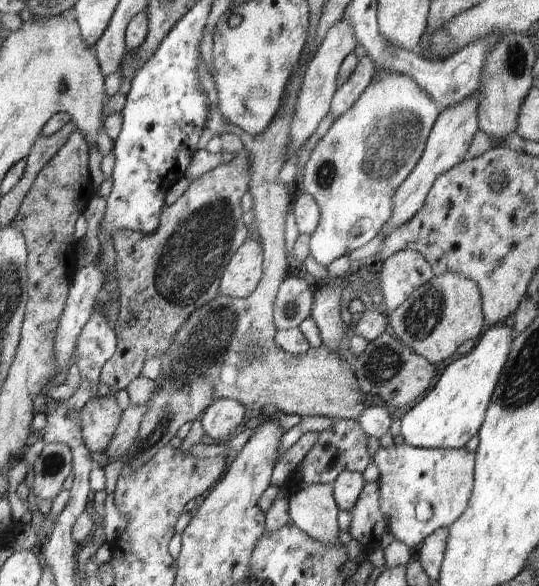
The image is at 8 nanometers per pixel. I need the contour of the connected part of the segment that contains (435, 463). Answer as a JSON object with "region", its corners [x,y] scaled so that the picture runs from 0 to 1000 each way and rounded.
{"region":[[[761,758],[698,770],[688,783],[703,804],[705,872],[718,906],[753,933],[783,927],[818,899],[833,901],[868,865],[879,831],[883,773],[853,766],[779,765]]]}

